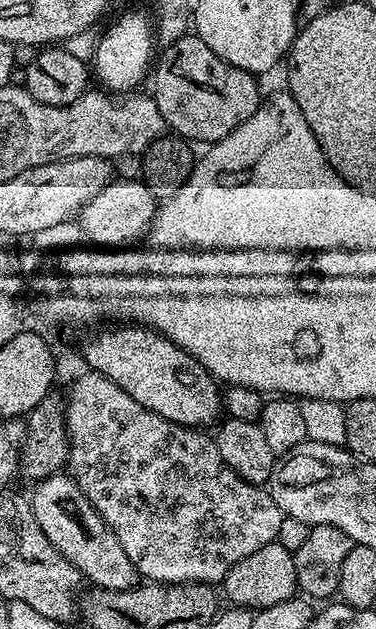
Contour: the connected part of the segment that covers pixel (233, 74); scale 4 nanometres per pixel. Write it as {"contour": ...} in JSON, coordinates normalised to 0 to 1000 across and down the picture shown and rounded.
{"contour":[[[492,52],[481,62],[444,70],[428,81],[436,83],[428,87],[423,83],[399,119],[399,149],[420,167],[420,180],[431,180],[439,203],[481,221],[497,221],[521,231],[577,227],[622,211],[622,205],[633,205],[654,186],[691,172],[697,149],[691,151],[691,138],[681,134],[684,121],[668,113],[646,113],[590,97],[590,91],[580,91],[580,84],[569,84],[569,78],[559,78],[559,72],[548,72],[548,65],[537,65],[529,56]]]}

